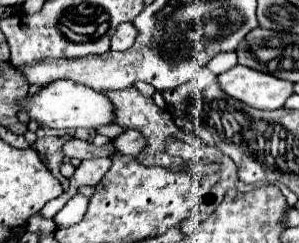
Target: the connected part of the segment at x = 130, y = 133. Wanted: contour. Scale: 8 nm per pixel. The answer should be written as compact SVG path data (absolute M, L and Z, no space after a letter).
M126 130L122 136L118 136L114 140L114 144L118 146L118 150L122 154L130 154L130 156L138 156L144 148L146 148L146 138L138 132L138 130Z

